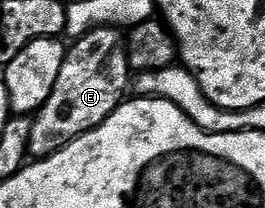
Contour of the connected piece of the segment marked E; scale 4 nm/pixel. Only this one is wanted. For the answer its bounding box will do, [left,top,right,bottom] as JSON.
[27,26,131,159]

